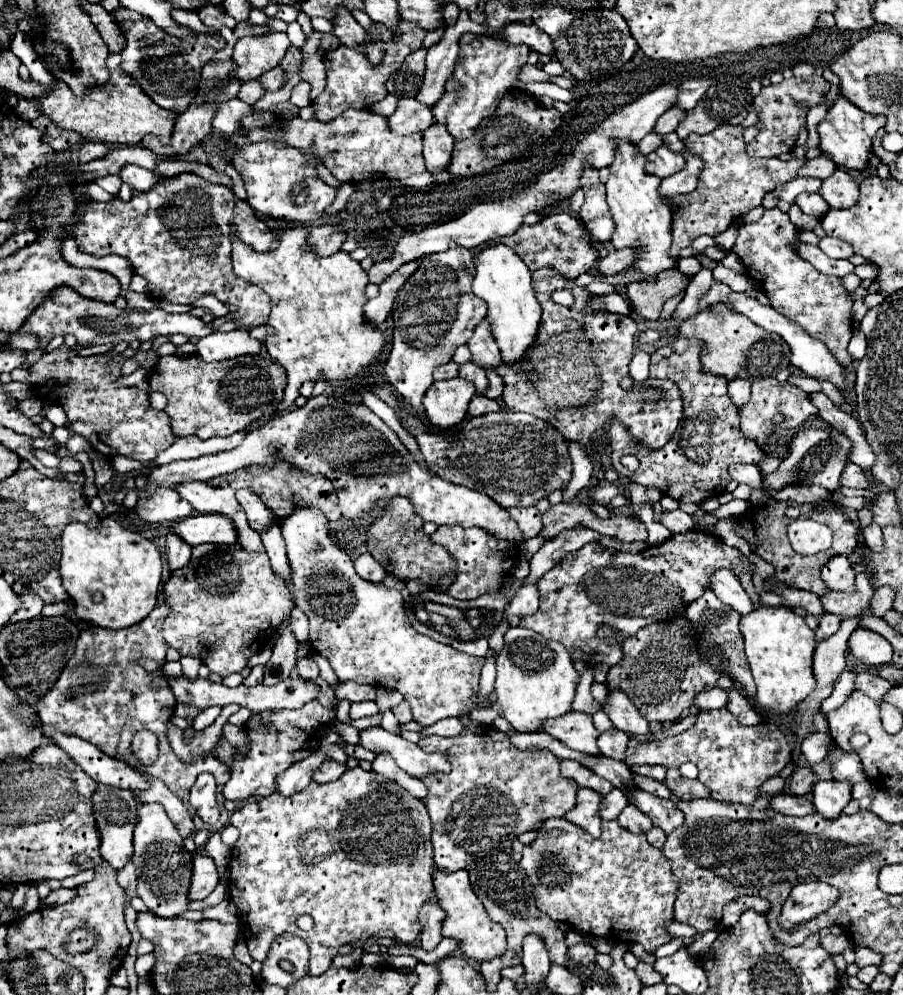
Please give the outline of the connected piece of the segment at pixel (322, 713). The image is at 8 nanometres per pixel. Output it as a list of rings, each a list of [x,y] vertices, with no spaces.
[[[317,700],[307,702],[299,710],[273,710],[269,720],[263,722],[261,714],[251,714],[246,723],[248,732],[247,750],[235,748],[231,780],[223,786],[223,796],[227,800],[245,800],[249,796],[269,796],[275,792],[275,778],[293,764],[293,752],[311,740],[321,728],[335,720],[337,710],[325,708]]]

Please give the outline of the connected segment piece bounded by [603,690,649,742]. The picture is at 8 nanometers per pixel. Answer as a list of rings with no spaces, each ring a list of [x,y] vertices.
[[[609,690],[603,712],[619,730],[629,734],[631,738],[637,738],[641,742],[649,740],[649,722],[639,714],[625,692]]]

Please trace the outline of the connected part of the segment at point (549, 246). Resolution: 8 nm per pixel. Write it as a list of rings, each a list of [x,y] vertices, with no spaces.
[[[565,212],[547,216],[535,226],[521,226],[513,236],[501,238],[499,242],[509,246],[527,264],[531,272],[539,268],[553,268],[567,280],[573,280],[579,274],[593,268],[595,260],[599,258],[599,252],[593,248],[591,240],[585,236],[585,228],[581,226],[581,222]]]

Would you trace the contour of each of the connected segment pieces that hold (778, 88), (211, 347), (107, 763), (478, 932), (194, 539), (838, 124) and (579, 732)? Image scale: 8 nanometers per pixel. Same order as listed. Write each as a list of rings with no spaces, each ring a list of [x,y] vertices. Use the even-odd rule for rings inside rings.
[[[789,78],[783,80],[781,84],[771,84],[761,88],[759,96],[755,96],[755,106],[759,108],[757,124],[761,126],[761,132],[755,136],[753,142],[747,144],[747,154],[751,158],[777,158],[783,152],[791,152],[795,148],[801,128],[805,128],[807,110],[817,104],[825,104],[829,88],[831,84],[825,78],[813,78],[813,80]]]
[[[233,330],[233,332],[215,332],[197,340],[197,354],[205,362],[215,360],[231,360],[237,356],[259,356],[263,344],[249,336],[247,330]]]
[[[55,732],[53,742],[63,748],[75,760],[75,764],[79,764],[99,784],[117,786],[135,794],[139,794],[141,790],[149,790],[149,782],[145,782],[145,776],[141,772],[131,768],[127,762],[109,758],[87,740]]]
[[[435,870],[433,886],[437,890],[441,908],[447,912],[447,918],[443,922],[443,938],[455,938],[461,952],[475,962],[489,962],[489,960],[505,954],[505,950],[507,950],[505,930],[503,930],[503,926],[497,926],[495,922],[491,922],[487,918],[483,904],[479,902],[479,898],[475,896],[475,892],[469,884],[467,870],[457,870],[453,874],[443,874],[443,872]]]
[[[197,514],[181,522],[173,522],[171,530],[183,538],[189,546],[215,542],[215,544],[235,544],[237,532],[229,518],[221,514]]]
[[[839,96],[833,102],[833,106],[829,108],[825,120],[817,126],[819,138],[821,138],[819,148],[823,150],[823,154],[829,154],[829,158],[833,158],[833,162],[837,166],[845,166],[851,170],[865,170],[869,166],[873,138],[875,138],[877,130],[883,126],[885,126],[885,118],[871,116],[871,114],[859,110],[855,104],[851,104],[843,96]]]
[[[569,712],[565,716],[553,718],[545,722],[543,732],[559,738],[565,746],[591,754],[591,756],[601,756],[601,750],[597,746],[597,736],[599,732],[593,726],[593,720],[589,714],[583,712]]]

